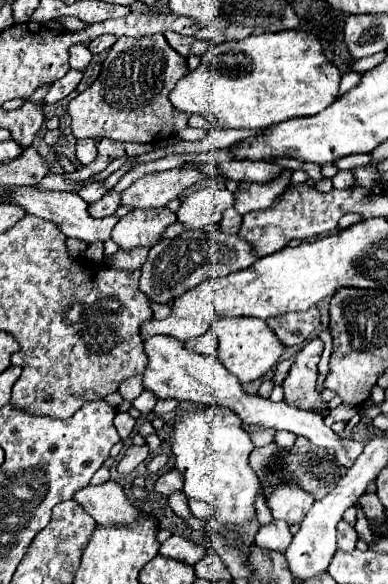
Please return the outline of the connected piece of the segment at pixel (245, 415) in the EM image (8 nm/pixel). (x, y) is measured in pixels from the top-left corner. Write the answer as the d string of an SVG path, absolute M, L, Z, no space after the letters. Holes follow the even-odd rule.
M152 336L144 342L144 352L148 356L148 364L142 374L142 384L144 384L144 390L152 392L158 400L172 398L172 400L188 400L188 402L198 402L198 404L220 402L222 406L232 408L236 414L240 414L240 420L248 426L288 430L288 432L294 432L296 436L302 436L302 428L304 428L304 438L310 444L322 446L322 448L334 448L336 460L346 468L352 466L352 462L358 458L358 454L364 448L364 444L360 444L360 442L338 438L324 424L324 418L320 418L320 414L316 414L316 412L296 410L296 408L288 406L286 402L272 402L272 400L264 400L260 396L246 394L242 390L240 382L234 378L234 374L228 372L216 356L198 356L196 352L188 352L184 348L184 342L180 342L176 338ZM308 418L314 418L314 422L308 422Z

